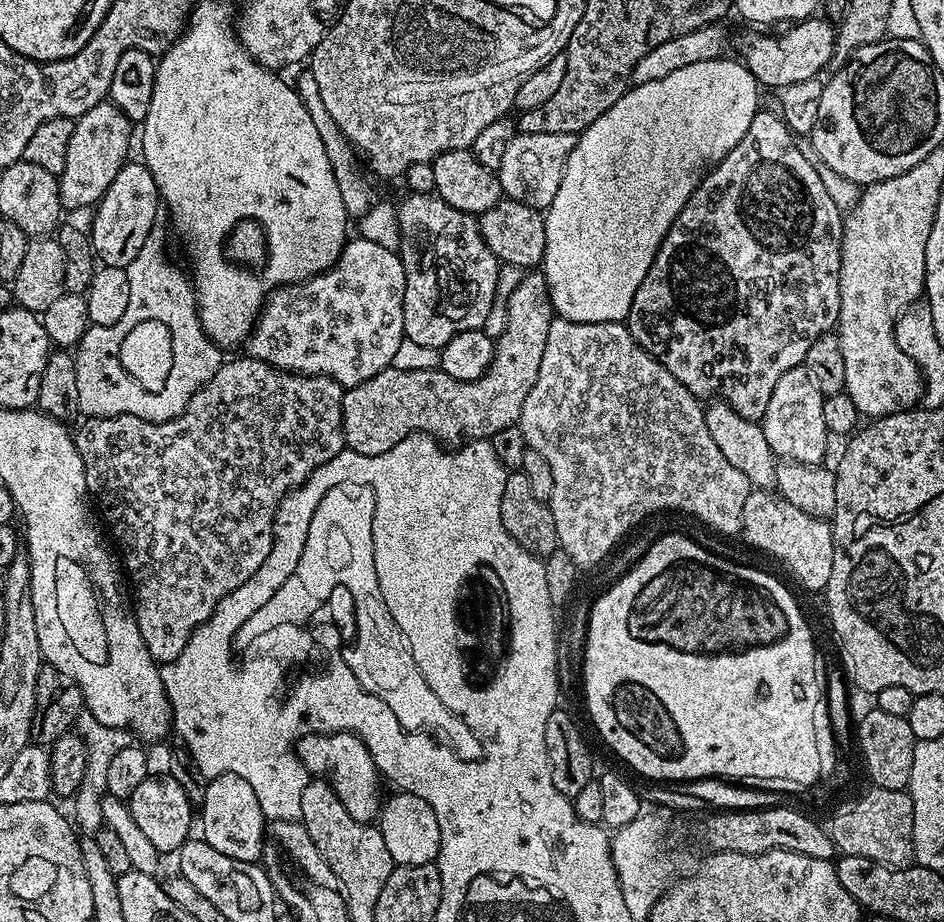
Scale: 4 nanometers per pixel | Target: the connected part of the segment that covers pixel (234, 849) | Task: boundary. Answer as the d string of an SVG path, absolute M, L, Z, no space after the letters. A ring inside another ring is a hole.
M238 774L211 777L204 786L204 801L198 806L198 824L204 827L202 839L214 846L214 850L226 854L226 858L238 858L238 862L251 864L260 860L266 821L258 794L254 794L254 786L250 786L246 778L238 778Z

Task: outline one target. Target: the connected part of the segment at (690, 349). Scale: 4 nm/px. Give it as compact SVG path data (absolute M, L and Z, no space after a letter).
M757 110L754 118L750 122L750 130L746 130L746 134L742 134L742 142L738 142L738 146L734 146L734 150L730 150L730 154L726 154L726 158L722 158L715 168L711 169L700 181L699 186L694 190L694 194L686 202L686 206L682 206L682 210L678 214L678 218L674 218L674 222L670 226L670 230L666 234L666 238L661 242L659 250L656 252L654 262L650 266L650 270L646 274L646 278L642 278L642 286L638 286L638 294L634 294L634 302L630 302L630 310L628 311L628 319L626 327L630 335L634 338L634 342L638 342L640 348L645 348L653 358L662 366L666 366L666 370L670 370L670 374L674 374L674 378L678 378L678 382L682 382L682 386L686 386L686 390L690 390L693 396L697 398L705 398L704 396L712 396L717 392L719 399L723 403L729 404L738 414L742 414L742 418L747 420L763 421L766 414L766 406L770 406L770 394L774 394L774 386L778 386L778 378L782 378L782 374L786 374L786 370L794 370L803 365L806 358L806 350L810 350L810 346L814 346L814 342L819 336L827 336L839 325L840 322L840 251L842 250L842 238L844 237L844 221L841 205L834 202L834 198L830 198L830 194L826 190L826 186L820 177L820 168L813 161L804 157L797 137L786 126L786 122L775 111L764 112Z

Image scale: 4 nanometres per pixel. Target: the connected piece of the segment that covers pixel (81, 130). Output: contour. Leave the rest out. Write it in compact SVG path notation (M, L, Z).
M105 102L86 110L75 121L70 134L70 146L66 146L66 166L58 174L60 202L65 209L88 208L99 204L110 182L122 170L129 159L128 147L134 144L134 124L111 102Z

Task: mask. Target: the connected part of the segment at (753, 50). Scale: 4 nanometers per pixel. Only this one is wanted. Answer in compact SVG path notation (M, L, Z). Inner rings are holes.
M809 18L793 23L785 36L763 36L763 31L748 30L740 44L739 59L754 74L757 85L773 90L794 86L794 82L815 80L820 71L828 68L832 51L836 48L837 29L827 24L829 21Z

